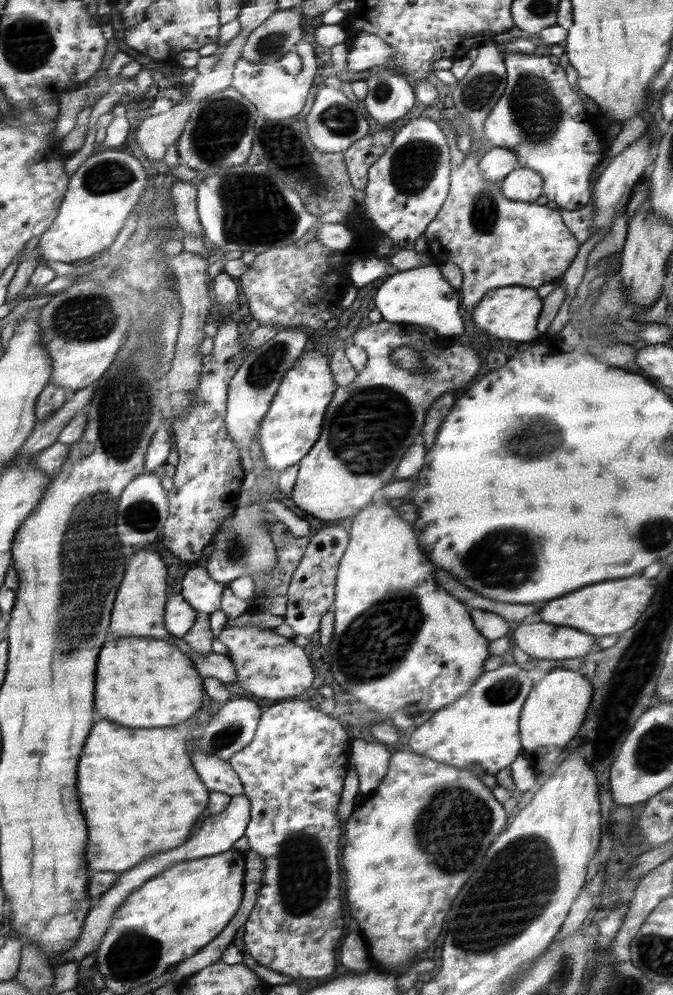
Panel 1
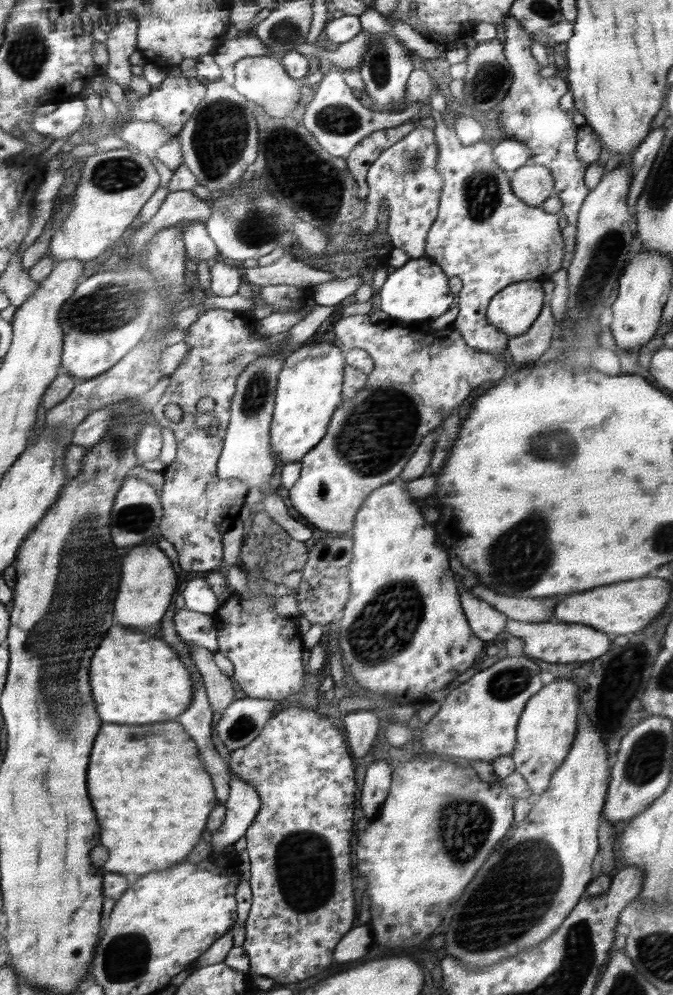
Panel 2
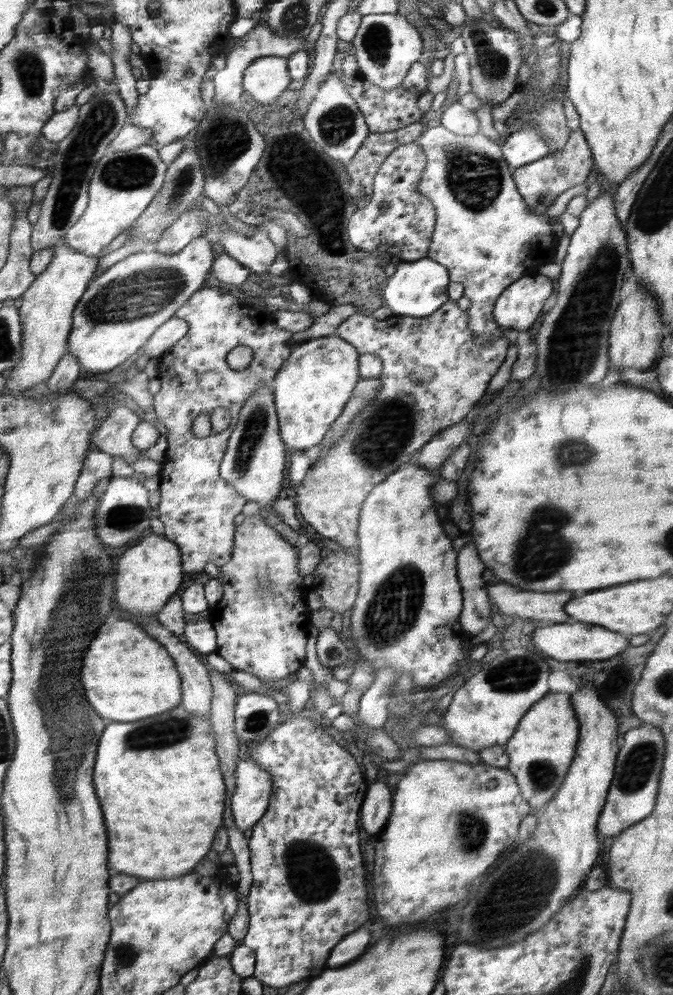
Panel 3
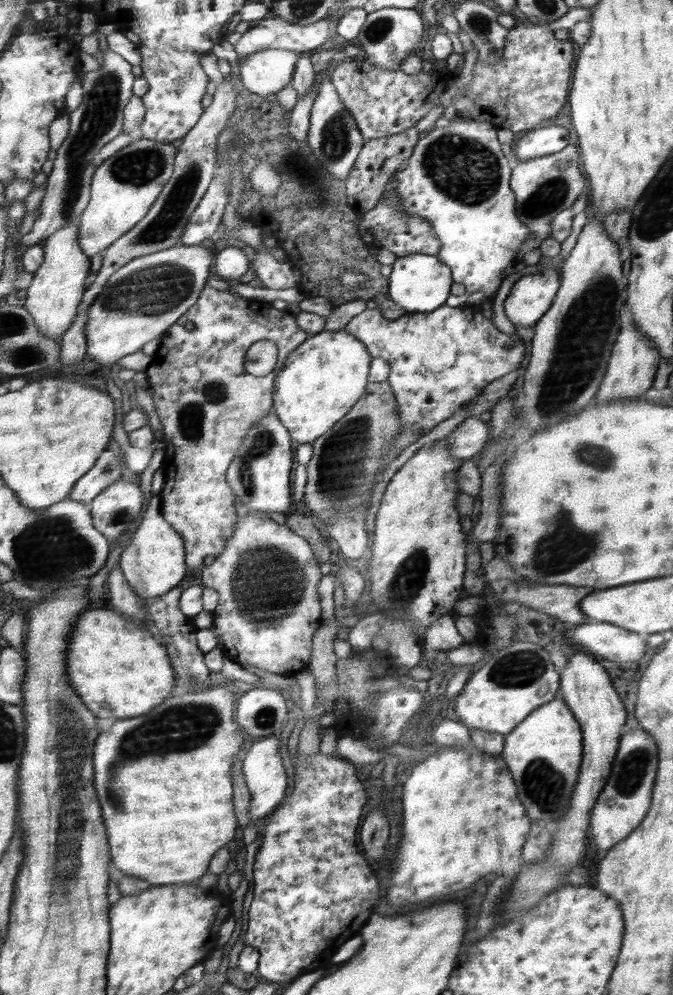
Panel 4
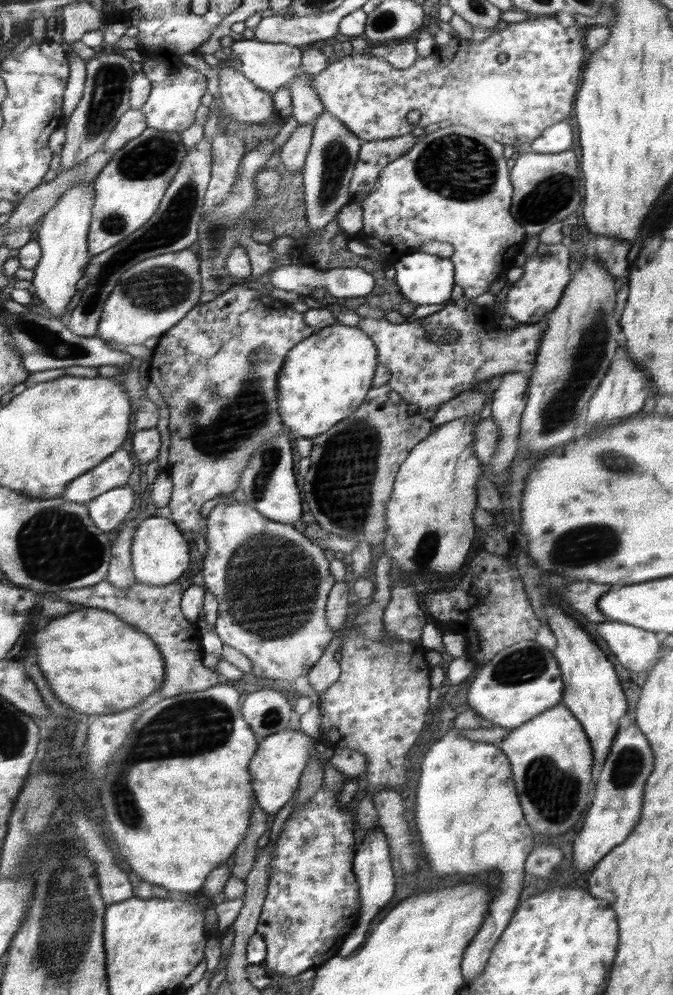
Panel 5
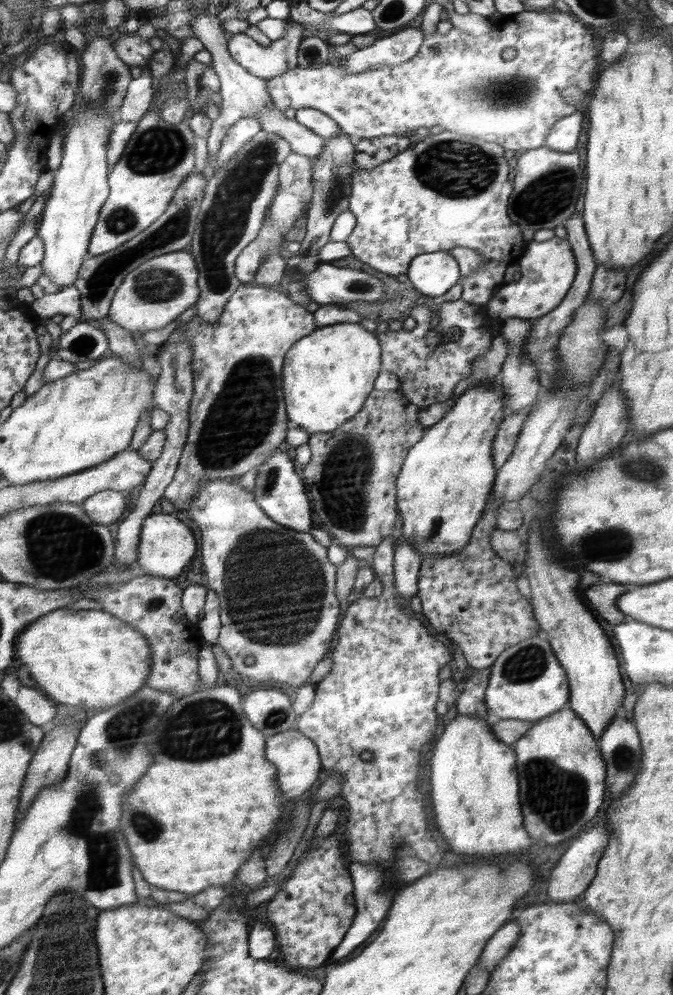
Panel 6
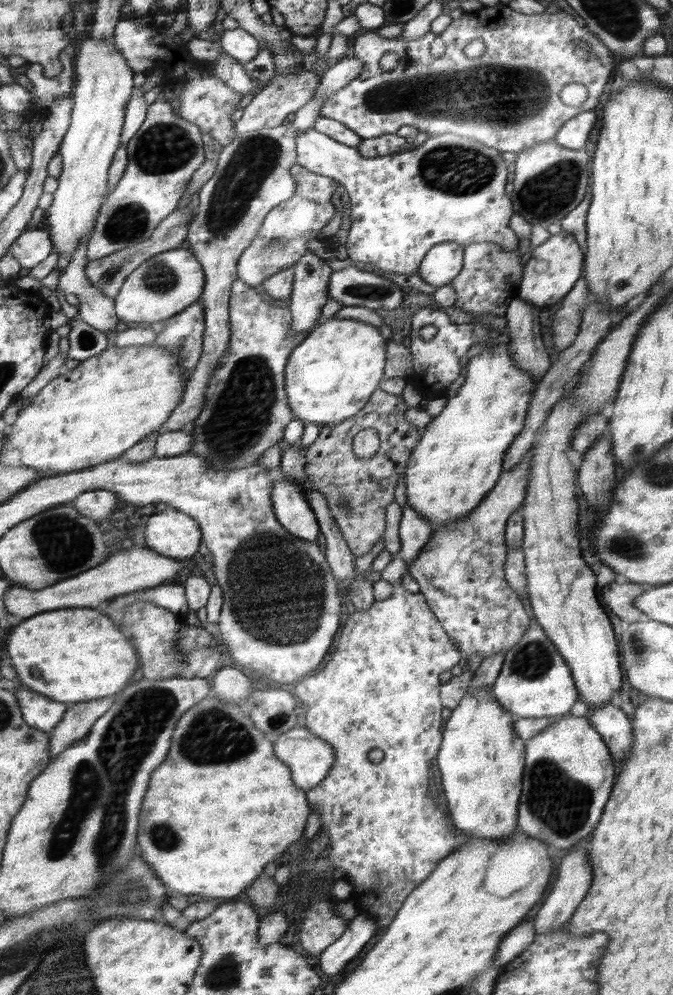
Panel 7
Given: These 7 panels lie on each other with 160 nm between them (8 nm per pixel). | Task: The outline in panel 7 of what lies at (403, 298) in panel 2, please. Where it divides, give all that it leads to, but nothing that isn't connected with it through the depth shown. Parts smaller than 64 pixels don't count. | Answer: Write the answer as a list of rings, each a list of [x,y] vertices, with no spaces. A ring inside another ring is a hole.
[[[454,241],[438,243],[420,264],[418,275],[437,289],[456,279],[464,266],[465,245]]]

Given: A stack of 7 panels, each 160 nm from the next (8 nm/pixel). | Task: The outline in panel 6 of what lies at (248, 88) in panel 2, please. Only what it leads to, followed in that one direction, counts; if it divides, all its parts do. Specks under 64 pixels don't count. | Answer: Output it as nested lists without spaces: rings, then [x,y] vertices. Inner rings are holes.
[[[292,21],[287,33],[270,47],[260,46],[246,33],[233,34],[227,41],[231,57],[254,76],[268,80],[299,66],[297,52],[303,39],[303,28]]]

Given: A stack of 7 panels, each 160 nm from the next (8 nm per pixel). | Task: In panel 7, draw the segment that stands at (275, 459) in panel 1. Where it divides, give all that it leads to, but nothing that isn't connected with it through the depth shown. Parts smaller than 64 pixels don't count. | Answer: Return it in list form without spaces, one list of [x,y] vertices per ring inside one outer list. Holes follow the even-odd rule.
[[[332,318],[318,324],[286,364],[290,408],[302,423],[334,426],[352,418],[378,389],[386,362],[386,340],[370,324]]]

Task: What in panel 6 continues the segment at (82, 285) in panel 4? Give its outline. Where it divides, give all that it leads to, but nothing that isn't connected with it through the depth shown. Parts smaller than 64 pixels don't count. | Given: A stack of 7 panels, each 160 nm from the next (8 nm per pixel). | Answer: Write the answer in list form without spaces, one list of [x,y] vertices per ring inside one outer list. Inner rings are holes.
[[[92,107],[77,111],[75,120],[65,130],[61,165],[56,171],[51,197],[47,201],[38,232],[47,248],[43,262],[45,274],[60,288],[72,285],[77,279],[81,264],[88,257],[89,242],[96,230],[100,212],[109,198],[107,144],[118,119],[117,114],[111,117],[106,113],[97,113],[102,110]]]

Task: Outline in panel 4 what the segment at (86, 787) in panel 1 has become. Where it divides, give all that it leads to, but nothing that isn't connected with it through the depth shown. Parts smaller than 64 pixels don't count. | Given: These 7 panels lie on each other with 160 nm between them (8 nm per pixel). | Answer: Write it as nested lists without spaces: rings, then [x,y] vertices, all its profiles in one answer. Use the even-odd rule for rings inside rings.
[[[210,686],[199,693],[174,696],[144,716],[118,720],[98,737],[98,748],[94,748],[93,756],[94,776],[98,776],[98,798],[102,800],[102,812],[106,812],[110,852],[114,852],[114,864],[120,870],[144,878],[150,884],[196,884],[206,872],[208,862],[213,860],[212,856],[234,840],[236,816],[230,769],[244,738],[232,722],[232,716],[232,691]]]

